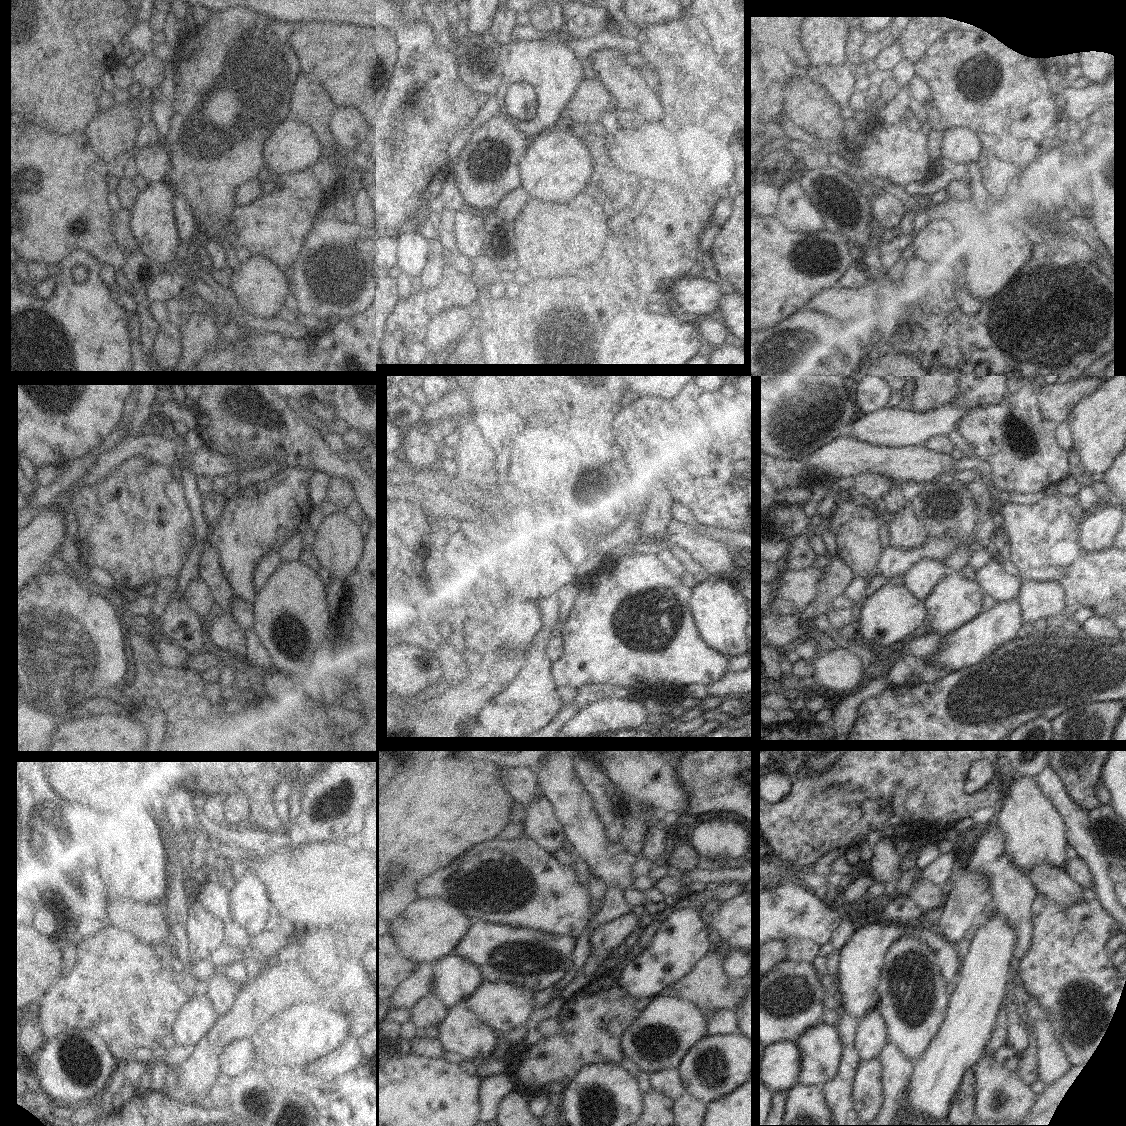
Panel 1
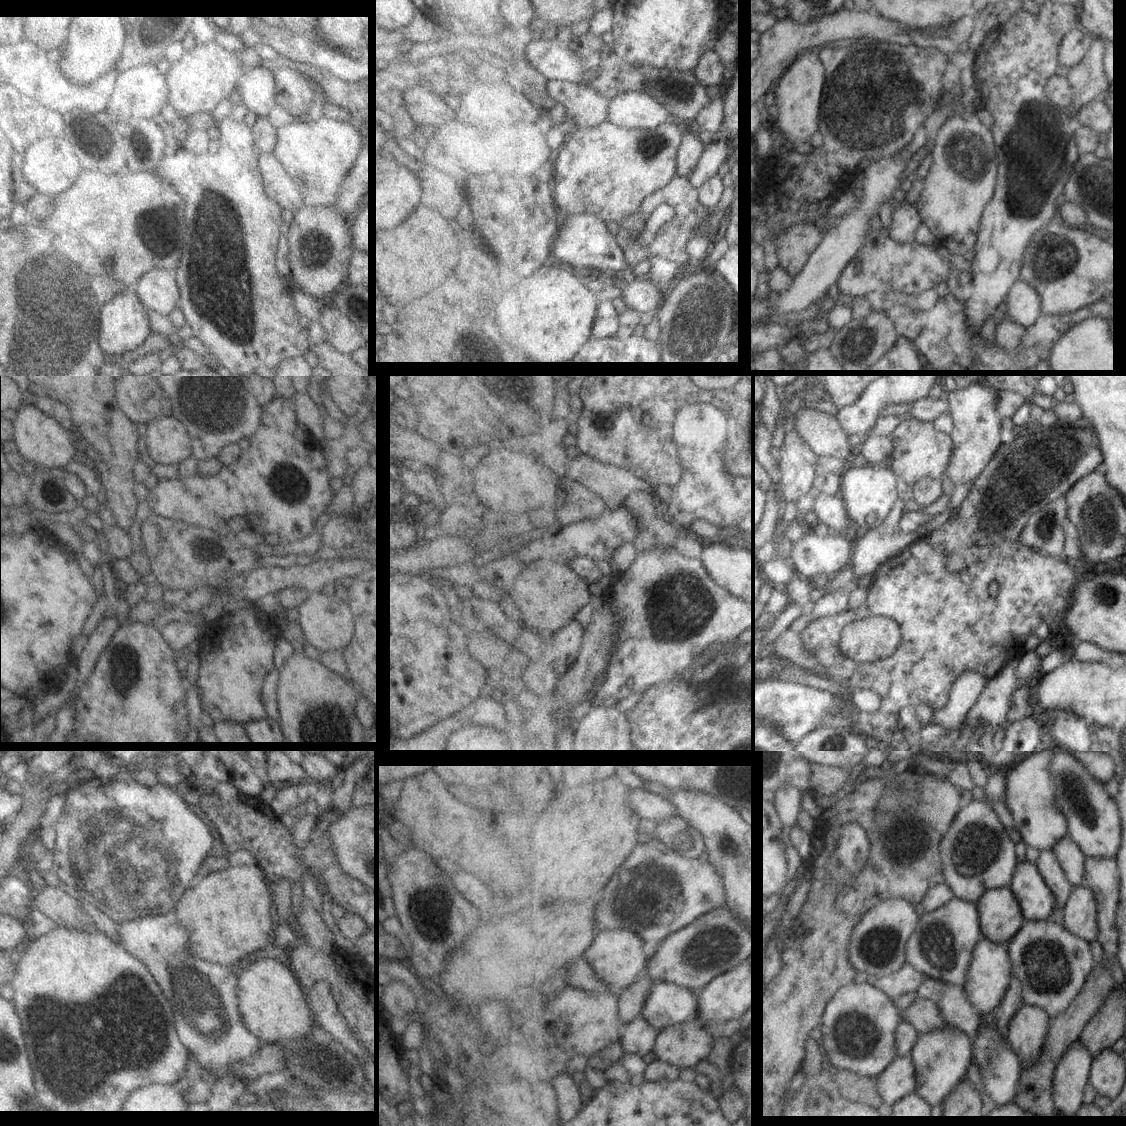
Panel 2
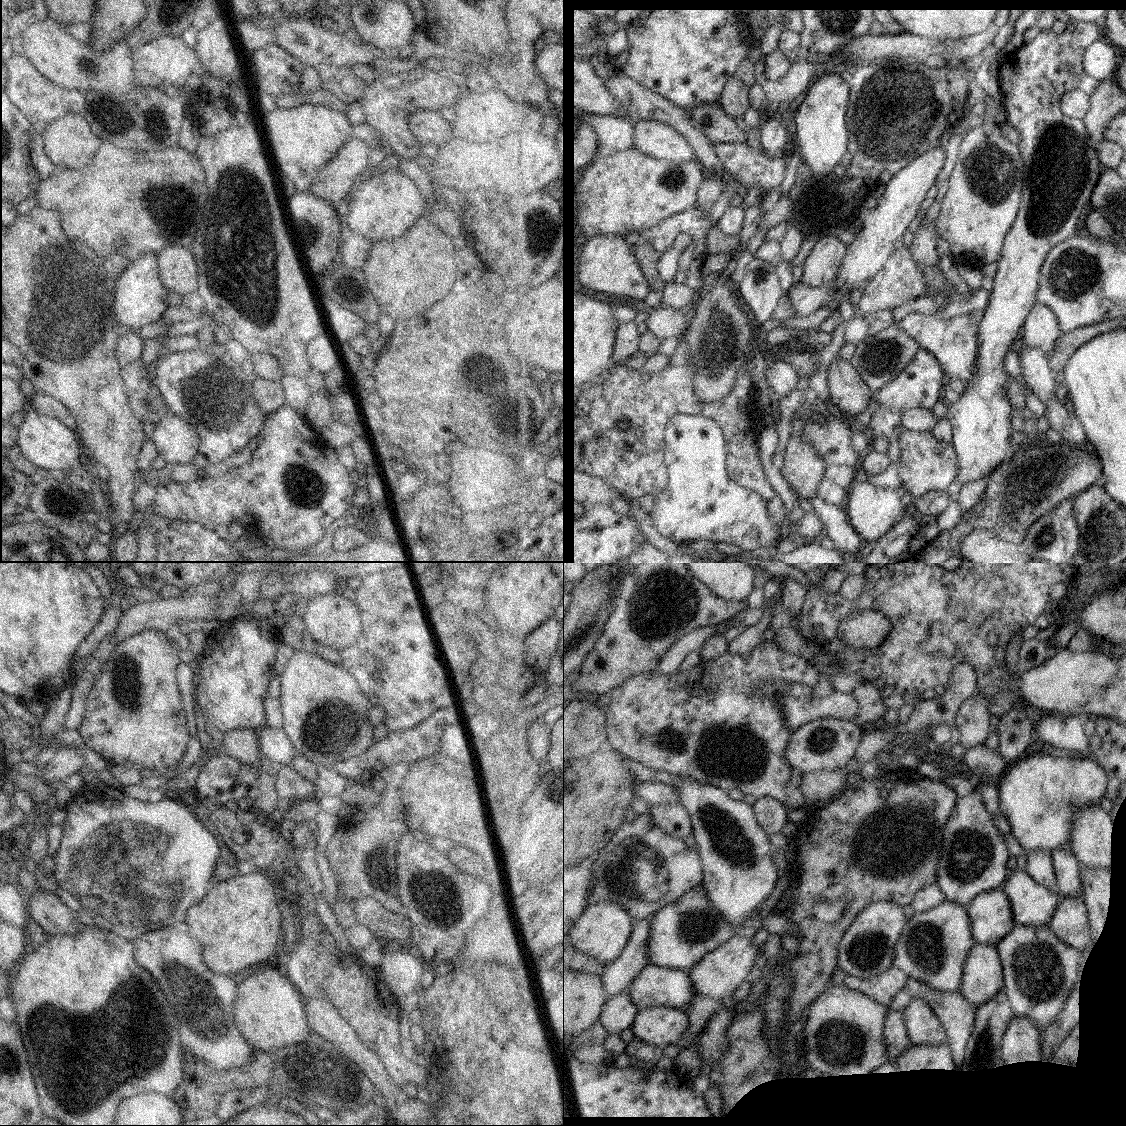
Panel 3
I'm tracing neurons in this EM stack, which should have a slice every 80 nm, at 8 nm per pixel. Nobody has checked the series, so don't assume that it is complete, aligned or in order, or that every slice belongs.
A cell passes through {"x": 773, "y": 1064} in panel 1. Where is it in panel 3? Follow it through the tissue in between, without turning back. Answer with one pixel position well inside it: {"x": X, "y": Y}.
{"x": 992, "y": 915}

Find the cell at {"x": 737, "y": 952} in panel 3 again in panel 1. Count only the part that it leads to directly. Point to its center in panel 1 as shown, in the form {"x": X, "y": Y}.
{"x": 504, "y": 1008}

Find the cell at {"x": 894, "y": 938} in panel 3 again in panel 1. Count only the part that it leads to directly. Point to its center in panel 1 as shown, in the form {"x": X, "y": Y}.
{"x": 661, "y": 1038}

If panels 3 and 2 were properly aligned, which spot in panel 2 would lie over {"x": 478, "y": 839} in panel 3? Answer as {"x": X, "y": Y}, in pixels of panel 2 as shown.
{"x": 465, "y": 861}

